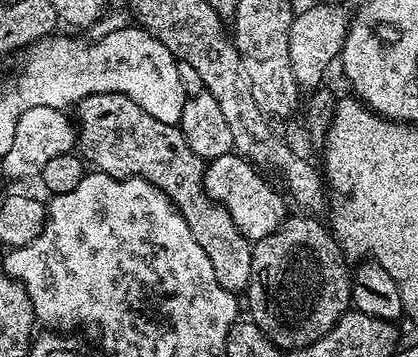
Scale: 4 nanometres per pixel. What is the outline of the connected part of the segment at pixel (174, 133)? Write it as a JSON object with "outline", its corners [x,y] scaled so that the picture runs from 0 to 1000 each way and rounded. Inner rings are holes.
{"outline":[[[289,258],[218,263],[179,294],[179,314],[184,314],[179,317],[182,412],[191,434],[234,482],[251,482],[258,493],[335,499],[376,524],[423,583],[423,597],[433,602],[438,622],[447,622],[447,644],[457,644],[467,678],[486,689],[486,711],[495,711],[495,725],[514,756],[514,782],[524,787],[524,801],[533,801],[533,812],[560,824],[584,821],[596,804],[600,779],[605,683],[577,653],[572,633],[562,633],[553,599],[543,599],[543,588],[533,588],[533,577],[495,543],[490,529],[493,451],[481,448],[476,431],[457,420],[457,409],[447,409],[447,387],[431,356],[421,347],[380,342],[380,331],[361,331],[361,319],[342,308],[342,297],[323,297],[323,286]]]}

